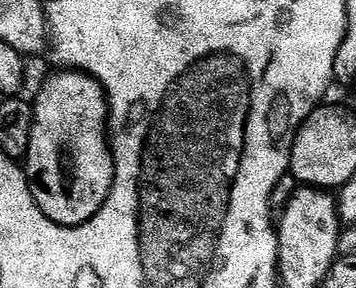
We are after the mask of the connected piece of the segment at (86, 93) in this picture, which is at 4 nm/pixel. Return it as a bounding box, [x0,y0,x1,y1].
[25,68,115,226]

